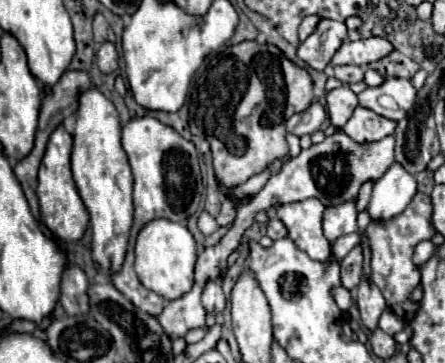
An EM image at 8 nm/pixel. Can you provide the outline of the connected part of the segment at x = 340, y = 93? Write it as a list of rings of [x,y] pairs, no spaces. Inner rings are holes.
[[[346,84],[326,94],[326,112],[330,124],[336,128],[344,128],[356,106],[358,106],[358,98]]]

